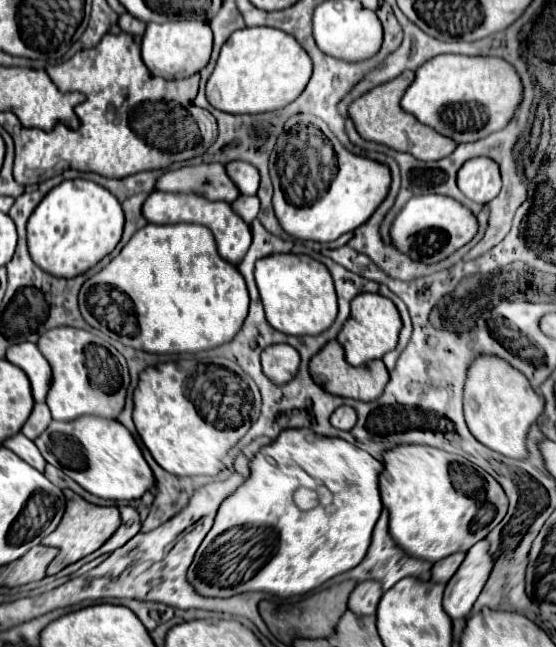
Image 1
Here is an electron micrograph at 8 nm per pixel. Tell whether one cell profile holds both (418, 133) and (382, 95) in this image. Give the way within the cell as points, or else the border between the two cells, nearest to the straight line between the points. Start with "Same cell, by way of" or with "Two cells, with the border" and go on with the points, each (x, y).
Same cell, by way of (399, 117)

